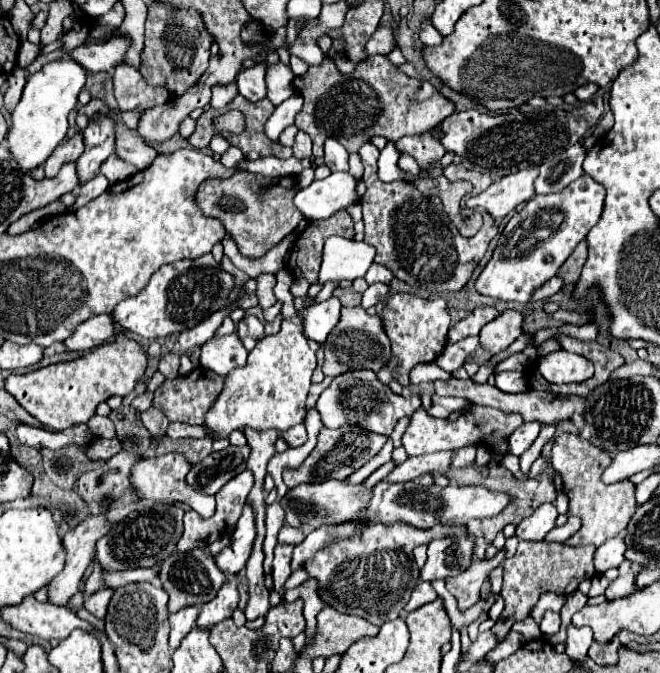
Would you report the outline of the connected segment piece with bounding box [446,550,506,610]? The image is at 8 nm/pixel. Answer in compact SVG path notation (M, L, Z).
M500 550L494 558L474 560L474 564L472 564L466 572L462 572L462 574L456 576L456 578L446 580L446 588L458 598L460 610L470 608L470 606L478 600L482 582L486 580L486 576L488 576L496 566L502 564L504 558L506 558L506 550Z

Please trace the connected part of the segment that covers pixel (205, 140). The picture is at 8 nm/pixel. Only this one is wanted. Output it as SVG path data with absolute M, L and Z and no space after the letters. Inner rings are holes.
M206 110L198 120L196 120L196 130L194 134L188 138L188 144L192 148L206 148L210 144L210 140L214 138L214 126L212 126L212 118L218 116L218 110Z

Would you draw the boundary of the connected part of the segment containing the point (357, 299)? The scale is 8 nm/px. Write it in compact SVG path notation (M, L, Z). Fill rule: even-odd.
M337 287L333 291L333 296L340 298L340 302L342 302L344 306L358 306L358 304L362 302L362 294L354 292L352 287L346 288L346 290L342 290L341 287Z

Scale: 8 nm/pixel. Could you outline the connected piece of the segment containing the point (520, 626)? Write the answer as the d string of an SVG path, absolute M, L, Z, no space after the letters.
M528 616L526 620L520 620L520 622L516 622L516 624L512 626L512 630L516 630L516 632L522 632L526 640L538 640L538 638L542 636L542 632L540 632L538 624L536 624L536 622L534 622L530 616Z

